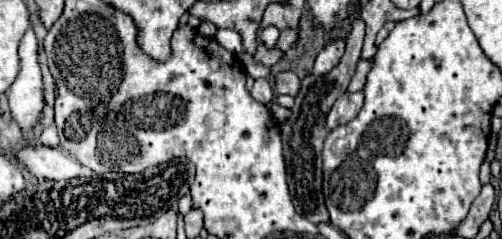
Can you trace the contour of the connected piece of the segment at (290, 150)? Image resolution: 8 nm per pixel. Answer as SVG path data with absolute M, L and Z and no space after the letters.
M358 16L352 20L350 34L346 38L346 51L340 64L332 68L328 74L316 76L308 74L300 80L300 92L296 94L296 102L292 108L292 116L280 124L280 138L284 146L284 162L286 162L286 174L288 174L288 188L292 194L294 208L298 214L306 216L310 222L328 222L328 210L324 206L324 196L322 196L322 142L328 134L326 130L326 114L330 112L332 104L348 90L348 84L356 72L356 64L360 60L362 44L364 44L364 32L366 24Z

